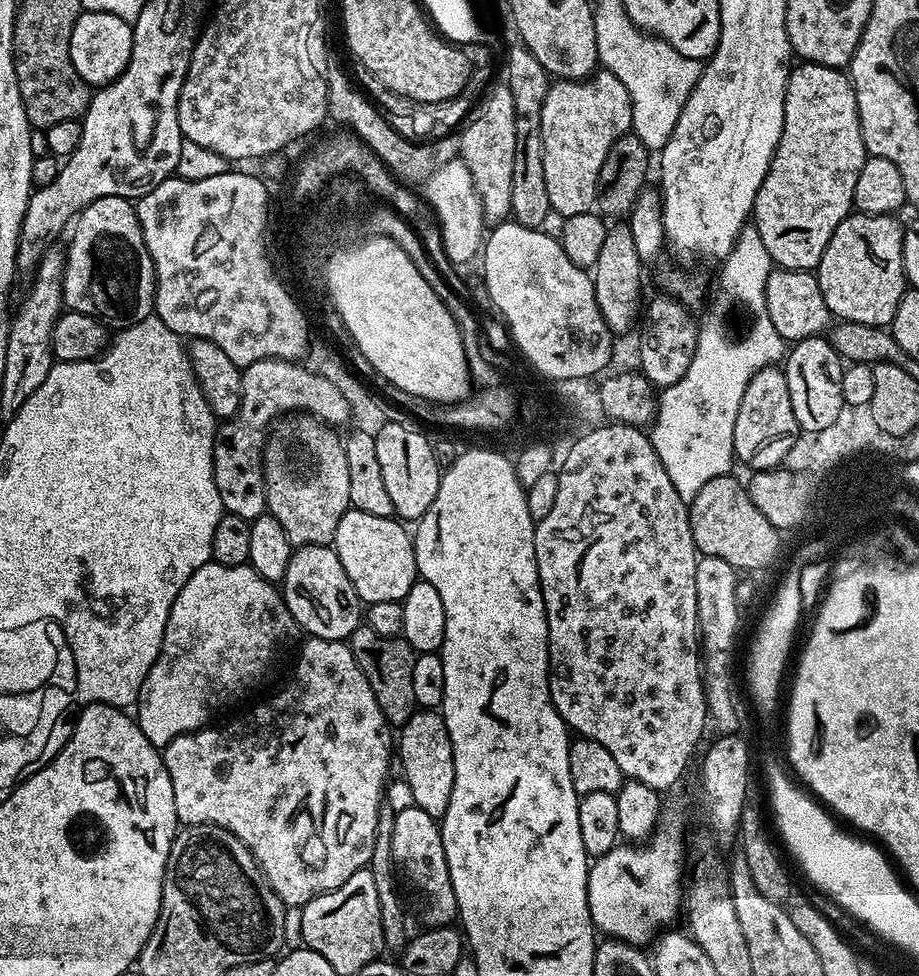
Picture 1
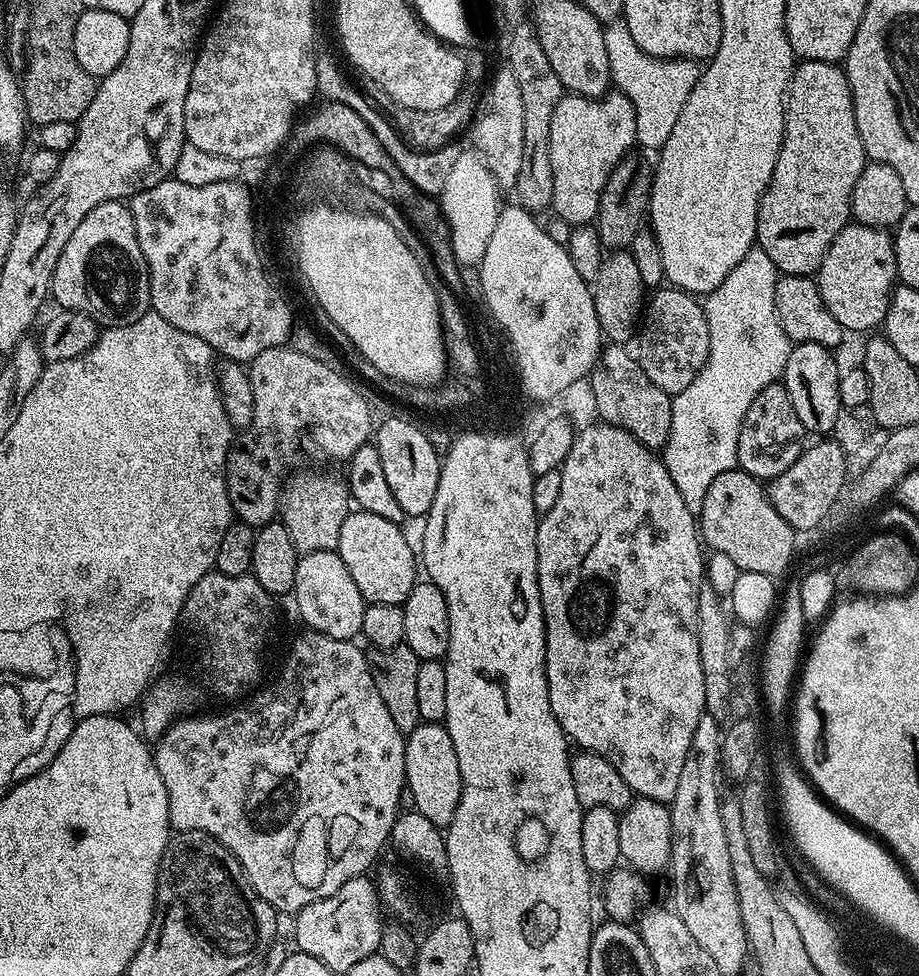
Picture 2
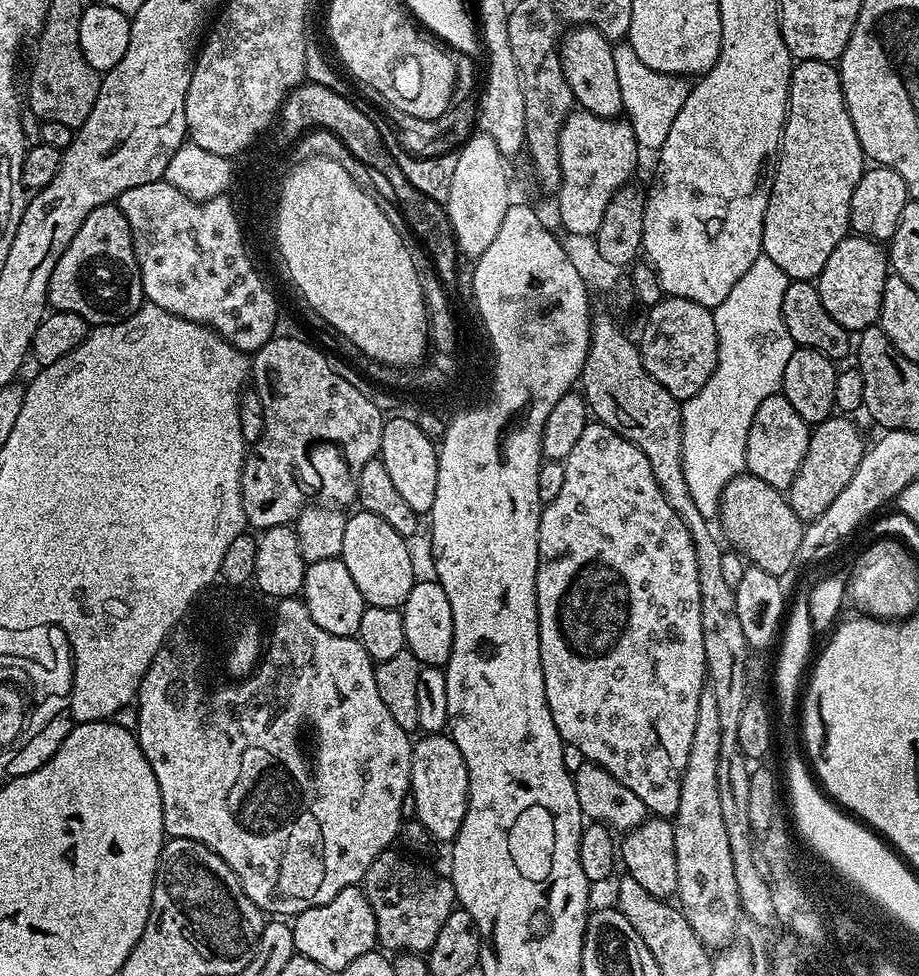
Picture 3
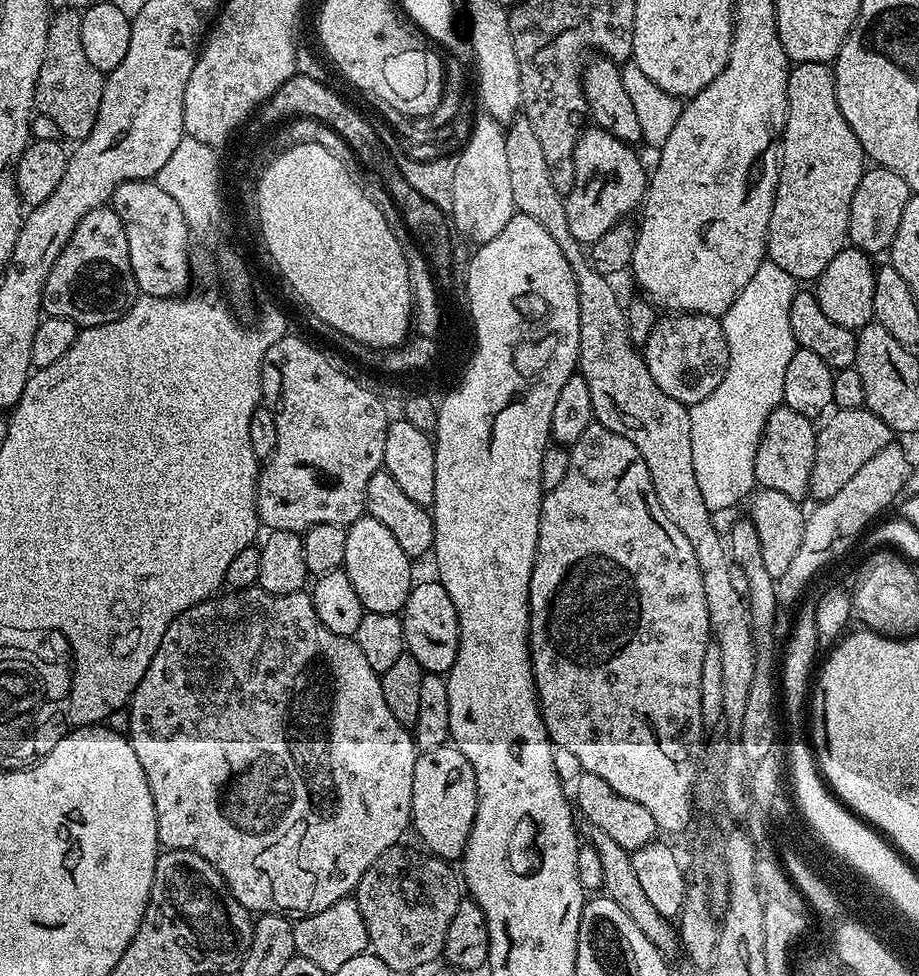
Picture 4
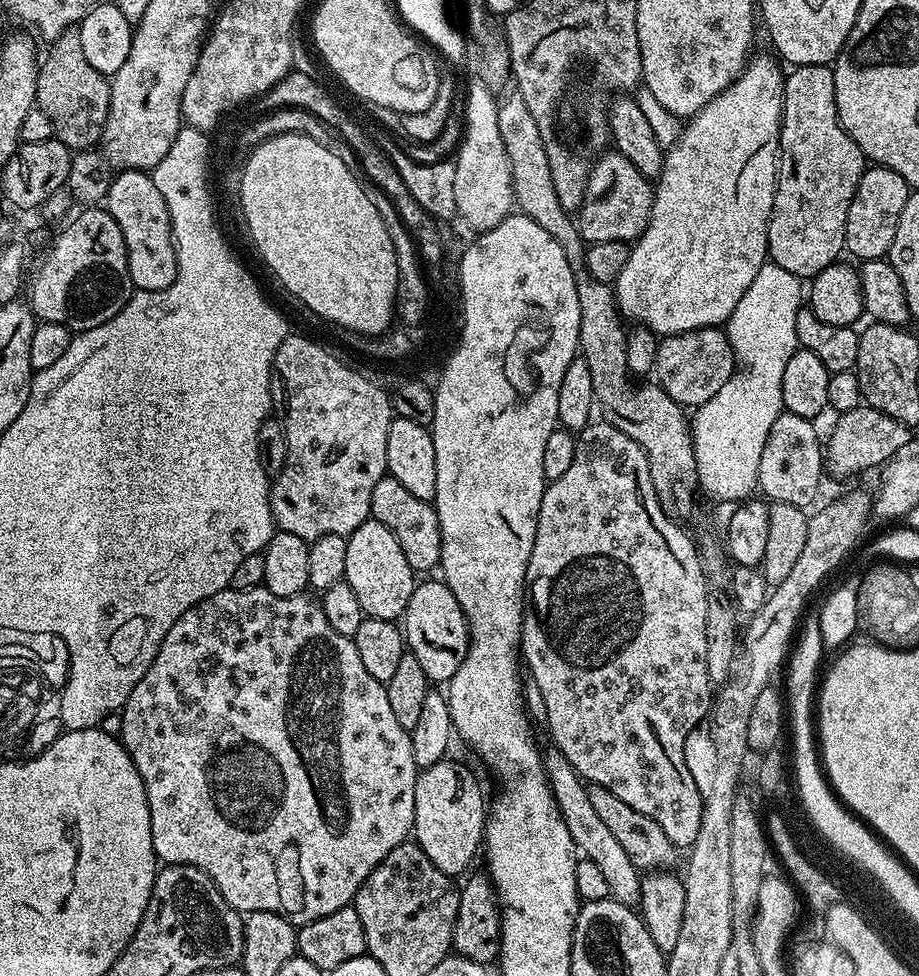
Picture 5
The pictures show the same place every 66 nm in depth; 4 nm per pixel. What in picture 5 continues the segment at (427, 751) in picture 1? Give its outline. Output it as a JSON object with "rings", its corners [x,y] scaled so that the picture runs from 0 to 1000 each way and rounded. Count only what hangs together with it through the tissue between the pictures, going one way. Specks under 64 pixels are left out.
{"rings":[[[481,778],[454,794],[448,847],[452,864],[456,865],[464,879],[468,879],[477,891],[496,900],[499,893],[510,892],[508,889],[514,880],[523,872],[529,847],[529,820],[527,824],[527,811],[514,796],[513,789],[492,778]]]}

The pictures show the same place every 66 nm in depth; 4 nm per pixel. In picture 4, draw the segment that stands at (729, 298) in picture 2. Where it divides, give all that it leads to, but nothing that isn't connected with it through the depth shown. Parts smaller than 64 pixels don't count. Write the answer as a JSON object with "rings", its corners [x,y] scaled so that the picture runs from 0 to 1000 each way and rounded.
{"rings":[[[832,265],[820,277],[820,285],[807,293],[807,301],[799,305],[786,325],[790,355],[792,356],[792,378],[777,404],[764,408],[764,412],[752,415],[751,453],[755,457],[755,490],[760,490],[760,502],[776,527],[783,527],[791,520],[800,518],[804,512],[813,513],[824,499],[820,486],[820,469],[834,428],[842,419],[853,414],[853,397],[855,395],[855,375],[864,367],[867,359],[864,338],[860,338],[860,309],[864,309],[868,298],[868,289],[851,273]]]}

